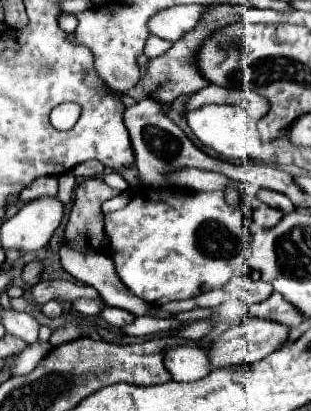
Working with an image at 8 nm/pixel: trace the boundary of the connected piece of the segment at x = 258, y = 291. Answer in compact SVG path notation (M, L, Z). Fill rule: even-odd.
M234 277L226 285L226 291L236 295L238 299L242 299L246 303L260 303L260 301L270 297L272 285L264 283L264 281L252 281L248 277Z

